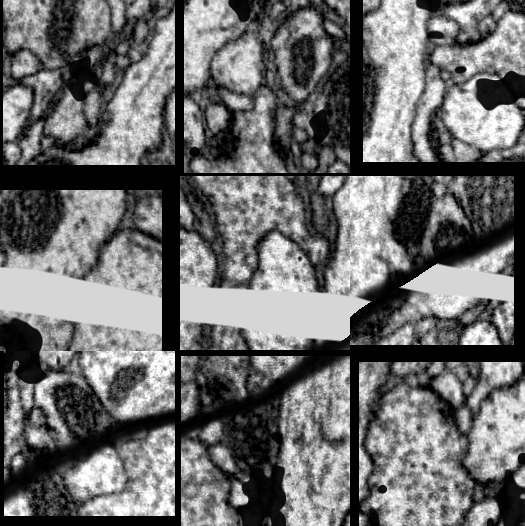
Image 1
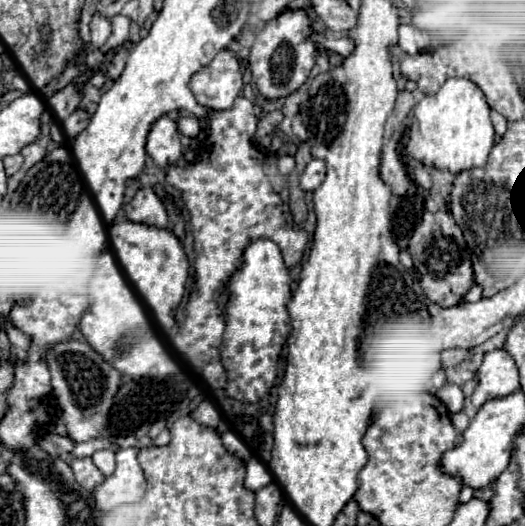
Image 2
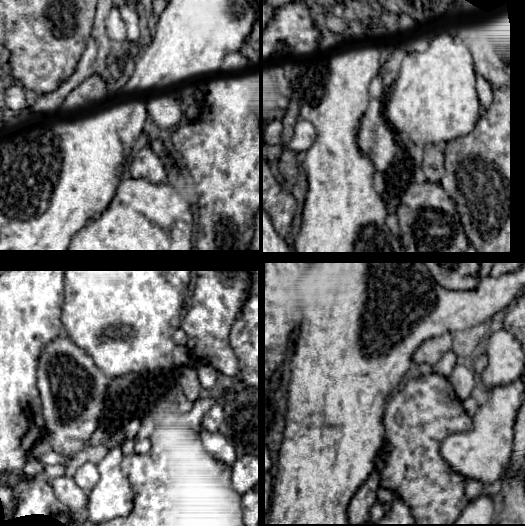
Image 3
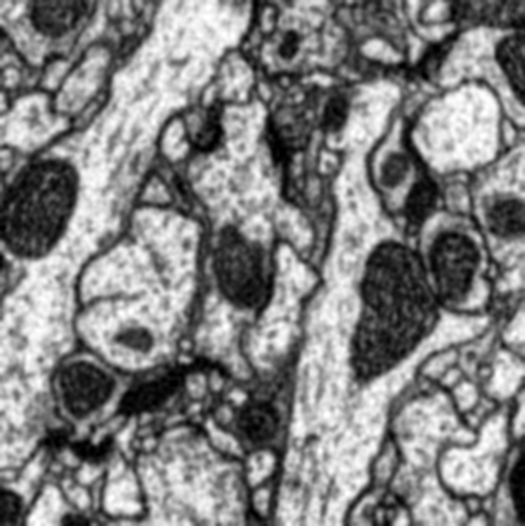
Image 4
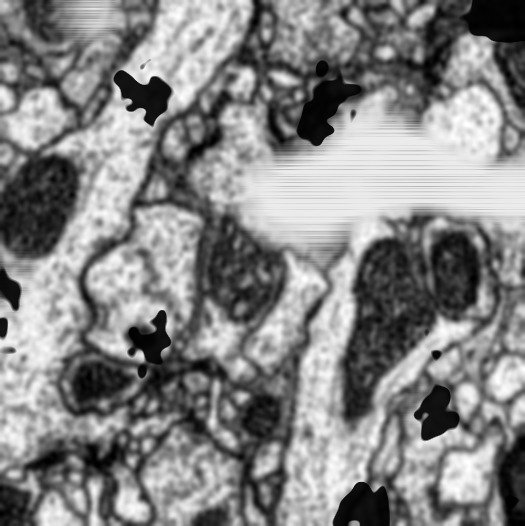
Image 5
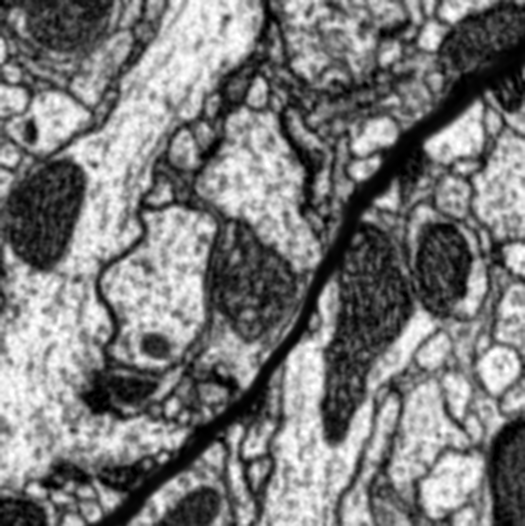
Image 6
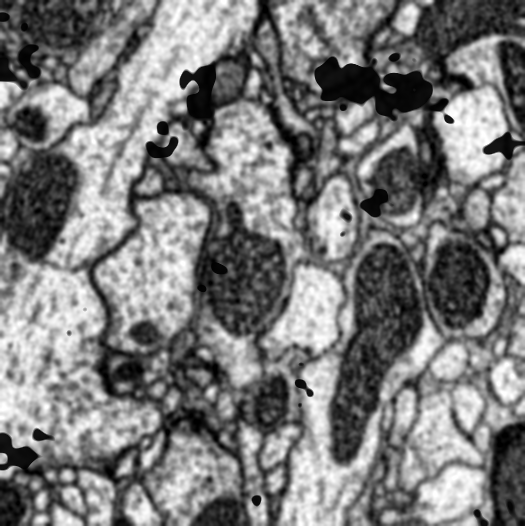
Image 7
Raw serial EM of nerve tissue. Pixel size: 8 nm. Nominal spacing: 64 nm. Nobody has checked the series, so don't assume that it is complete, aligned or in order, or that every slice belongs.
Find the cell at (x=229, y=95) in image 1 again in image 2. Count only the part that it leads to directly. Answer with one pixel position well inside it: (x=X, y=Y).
(x=72, y=206)

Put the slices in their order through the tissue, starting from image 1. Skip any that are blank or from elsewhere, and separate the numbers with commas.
1, 2, 3, 4, 5, 6, 7

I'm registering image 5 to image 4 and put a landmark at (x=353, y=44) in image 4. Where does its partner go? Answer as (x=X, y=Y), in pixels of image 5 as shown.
(x=353, y=44)

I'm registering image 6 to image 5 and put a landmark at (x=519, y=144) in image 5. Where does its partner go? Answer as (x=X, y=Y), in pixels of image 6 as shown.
(x=500, y=127)

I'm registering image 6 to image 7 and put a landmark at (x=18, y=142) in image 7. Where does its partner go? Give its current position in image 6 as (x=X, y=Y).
(x=24, y=147)

